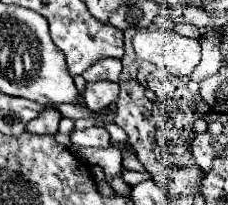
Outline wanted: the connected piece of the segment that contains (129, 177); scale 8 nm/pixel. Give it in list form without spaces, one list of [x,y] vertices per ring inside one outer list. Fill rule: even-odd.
[[[127,169],[122,170],[121,176],[124,177],[124,182],[131,187],[138,184],[138,181],[142,183],[144,179],[152,179],[152,175],[150,175],[150,173],[146,173],[146,171],[144,171],[144,173],[140,173],[140,171],[137,172]]]

